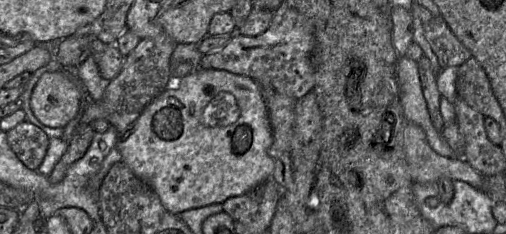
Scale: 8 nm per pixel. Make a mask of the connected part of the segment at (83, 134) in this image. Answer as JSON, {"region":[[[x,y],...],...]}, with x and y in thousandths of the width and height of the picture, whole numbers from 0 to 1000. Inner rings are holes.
{"region":[[[324,132],[308,158],[279,167],[269,205],[247,248],[237,316],[217,346],[202,423],[184,432],[172,402],[172,462],[154,530],[152,556],[136,603],[132,645],[95,756],[101,786],[121,778],[134,718],[172,650],[188,577],[184,530],[190,517],[208,513],[229,551],[233,577],[239,577],[267,526],[306,419],[328,380],[334,380],[336,248],[348,192]]]}

